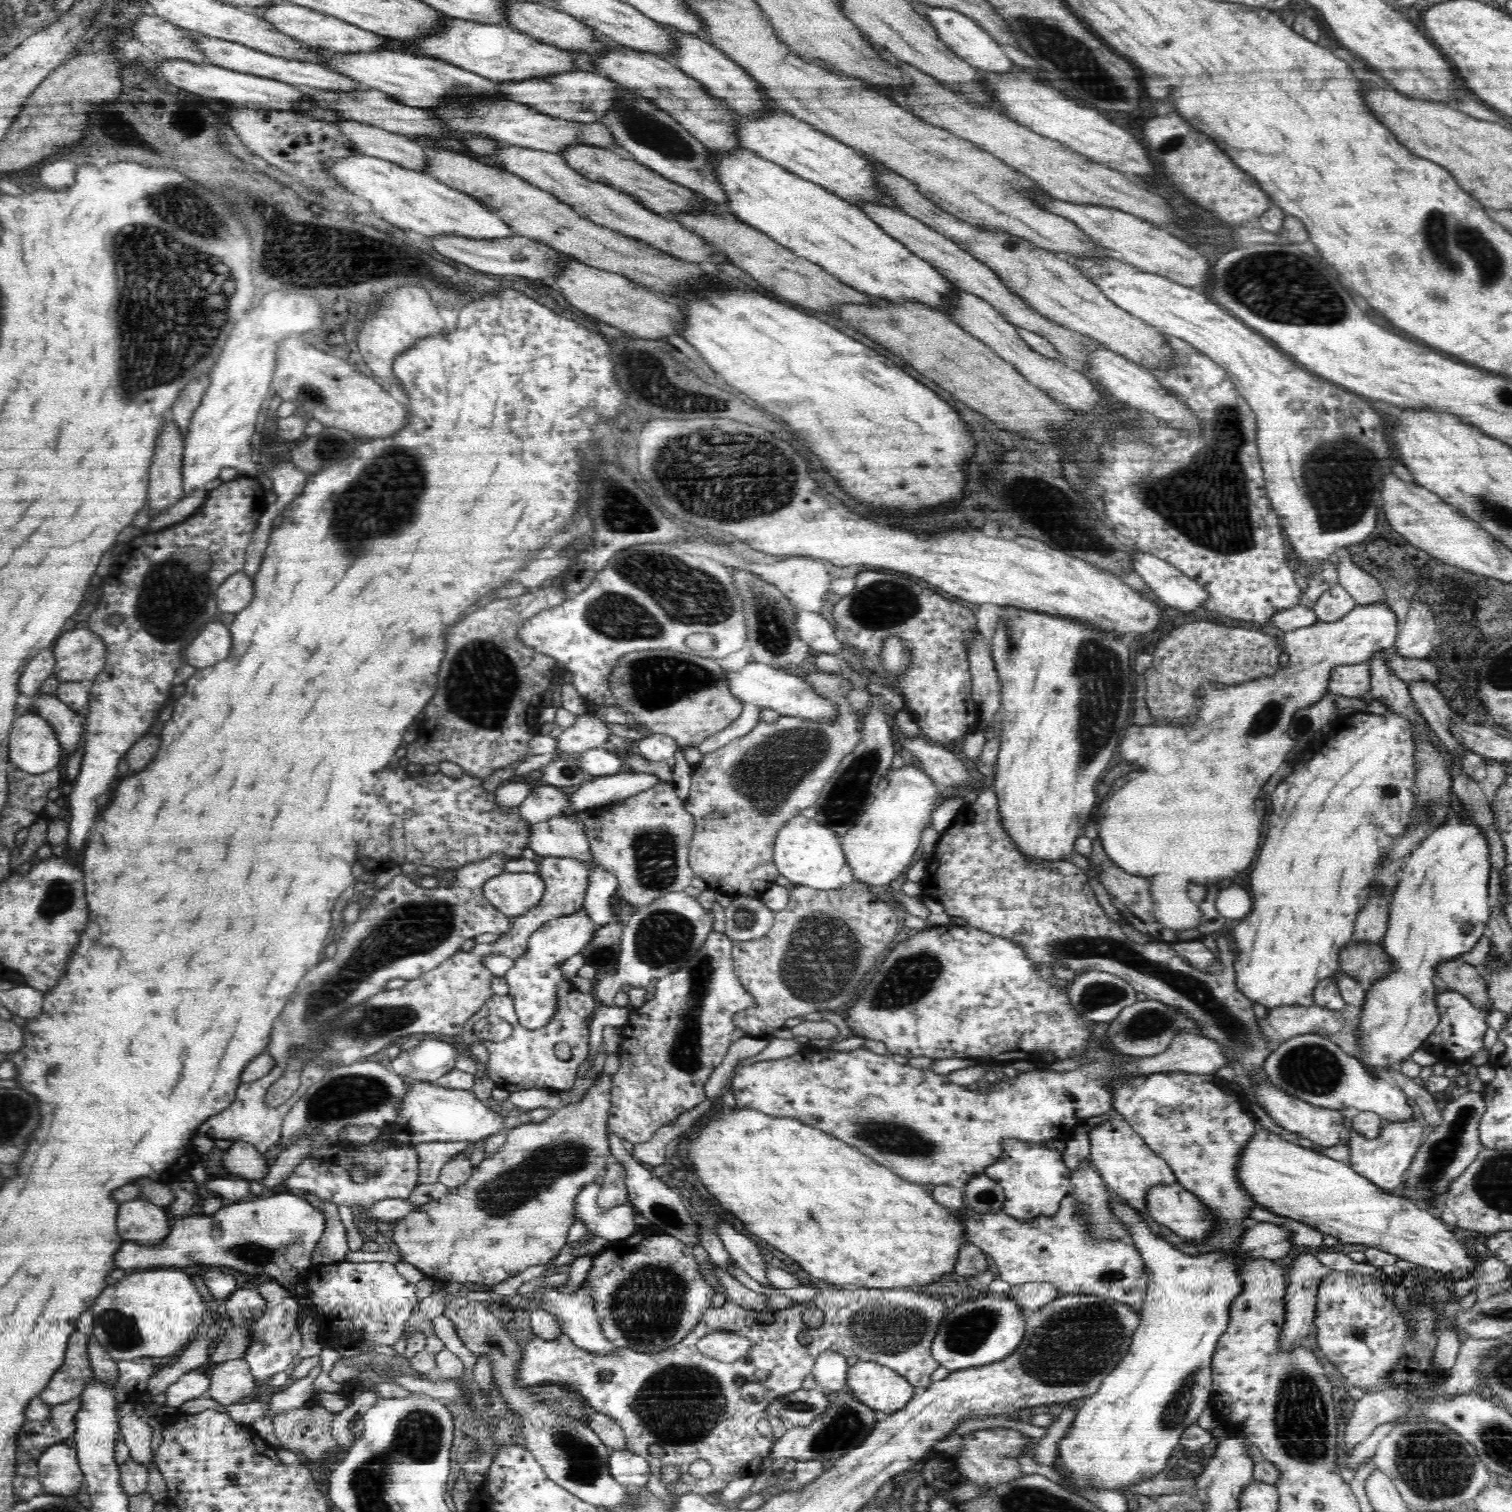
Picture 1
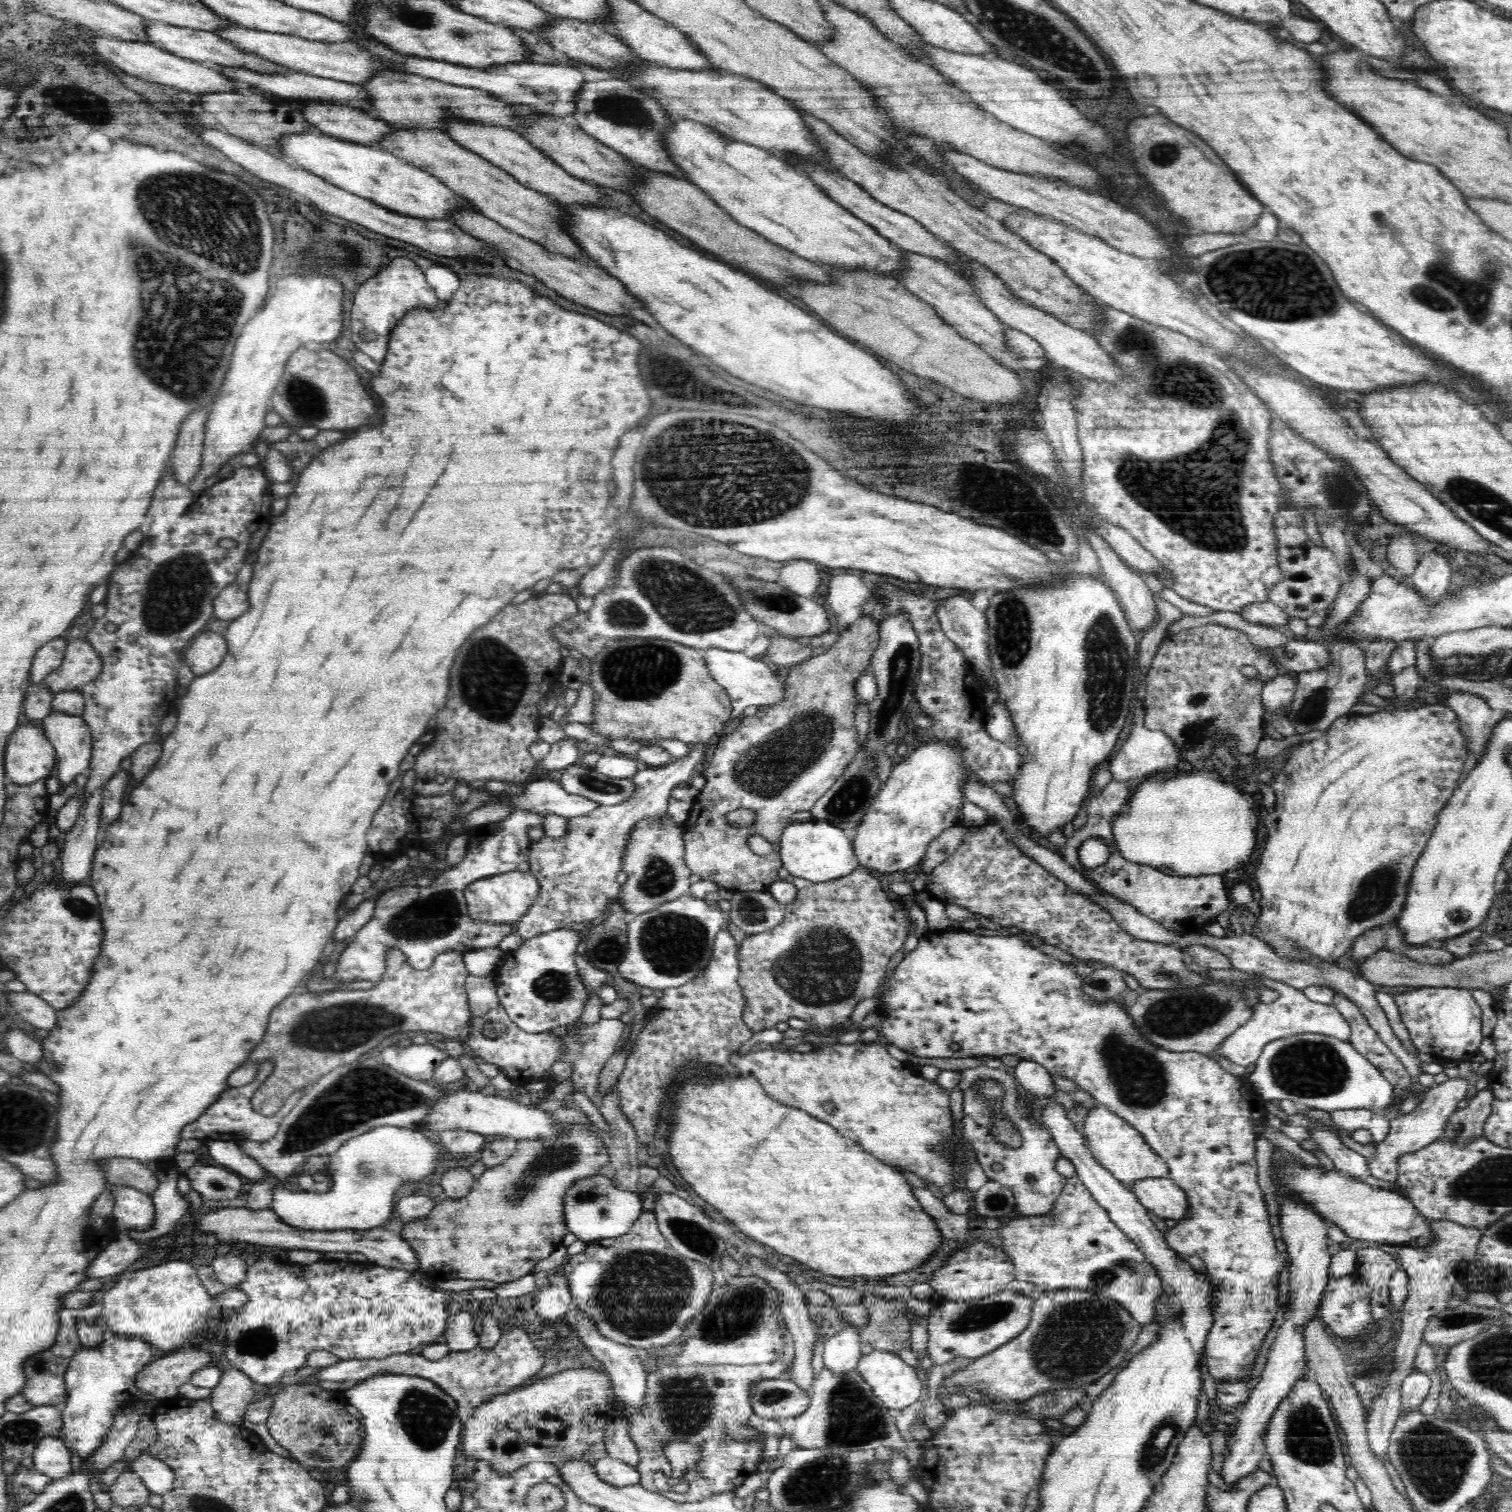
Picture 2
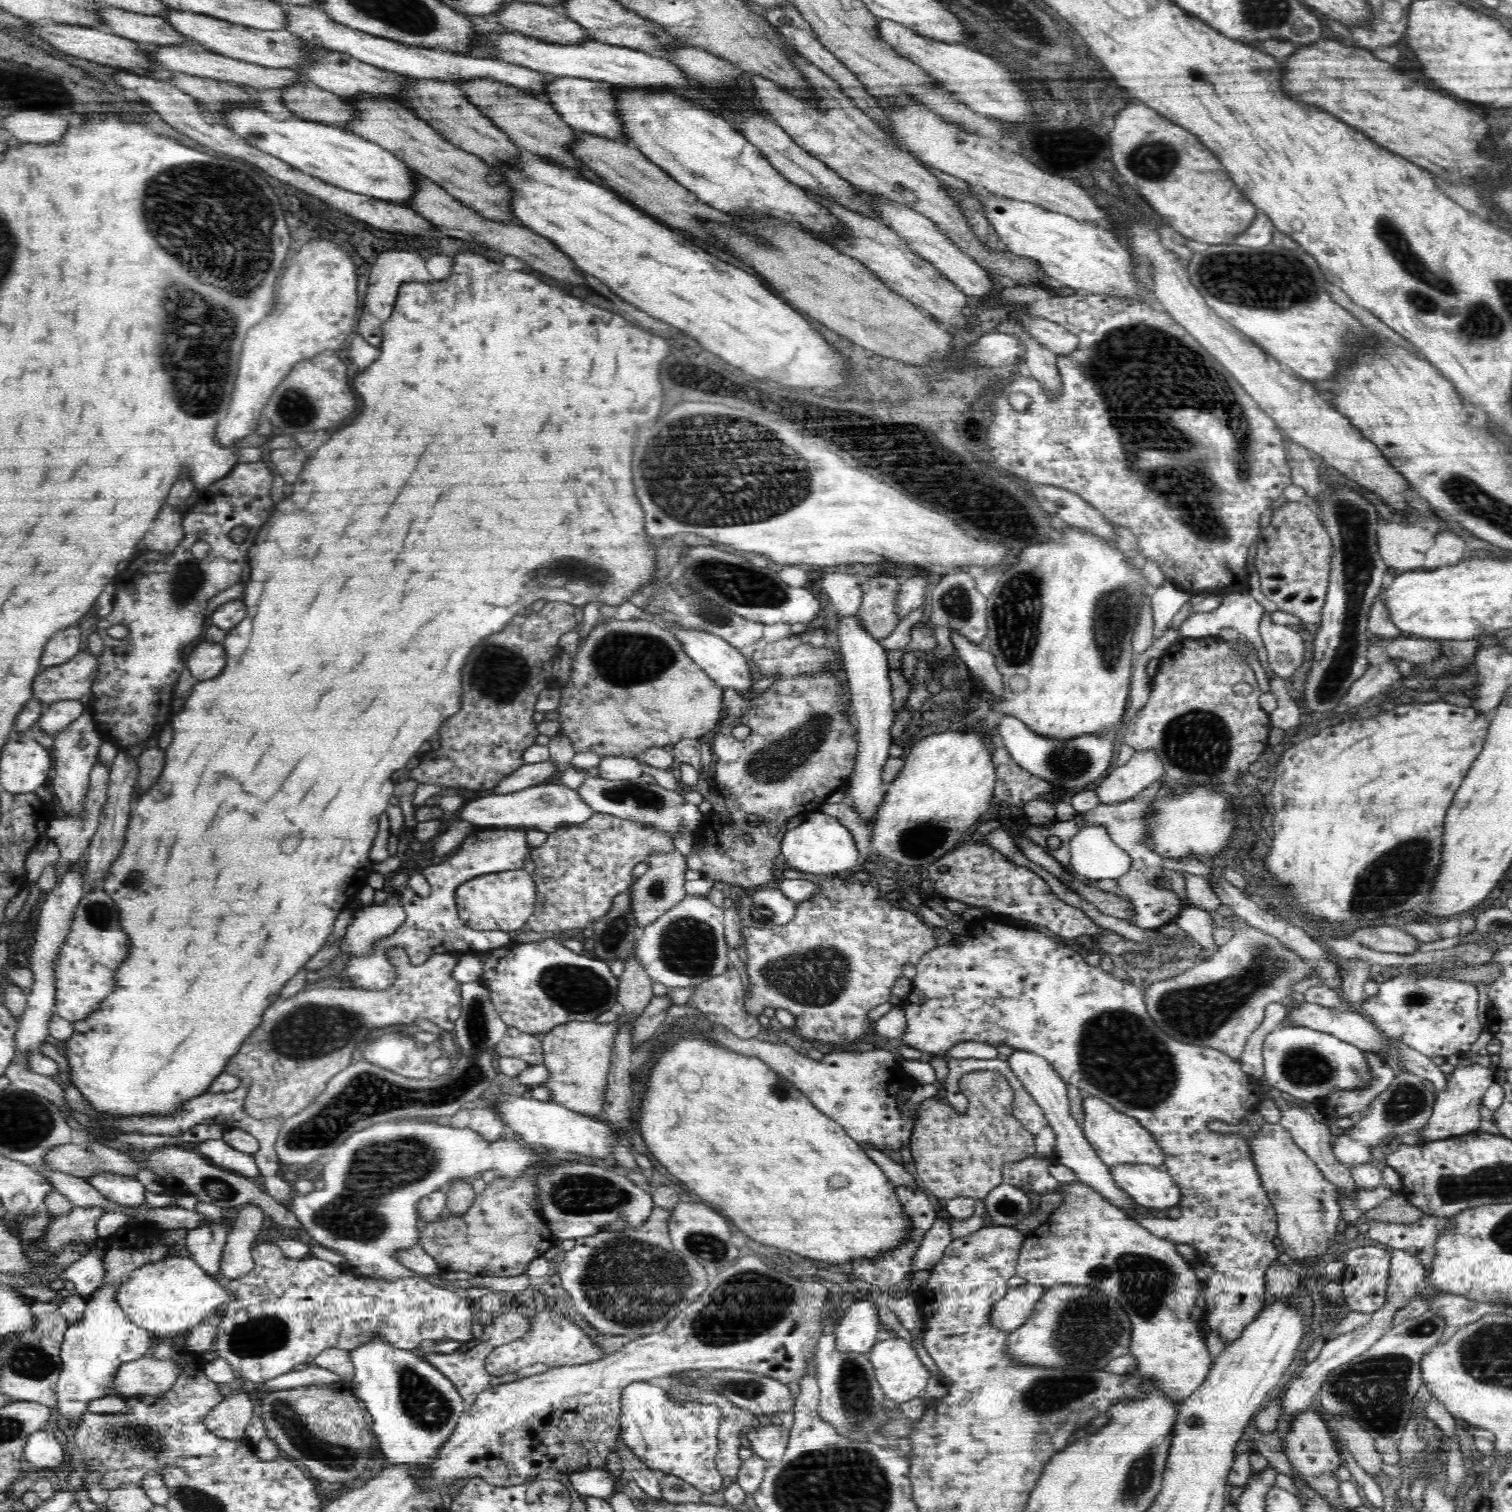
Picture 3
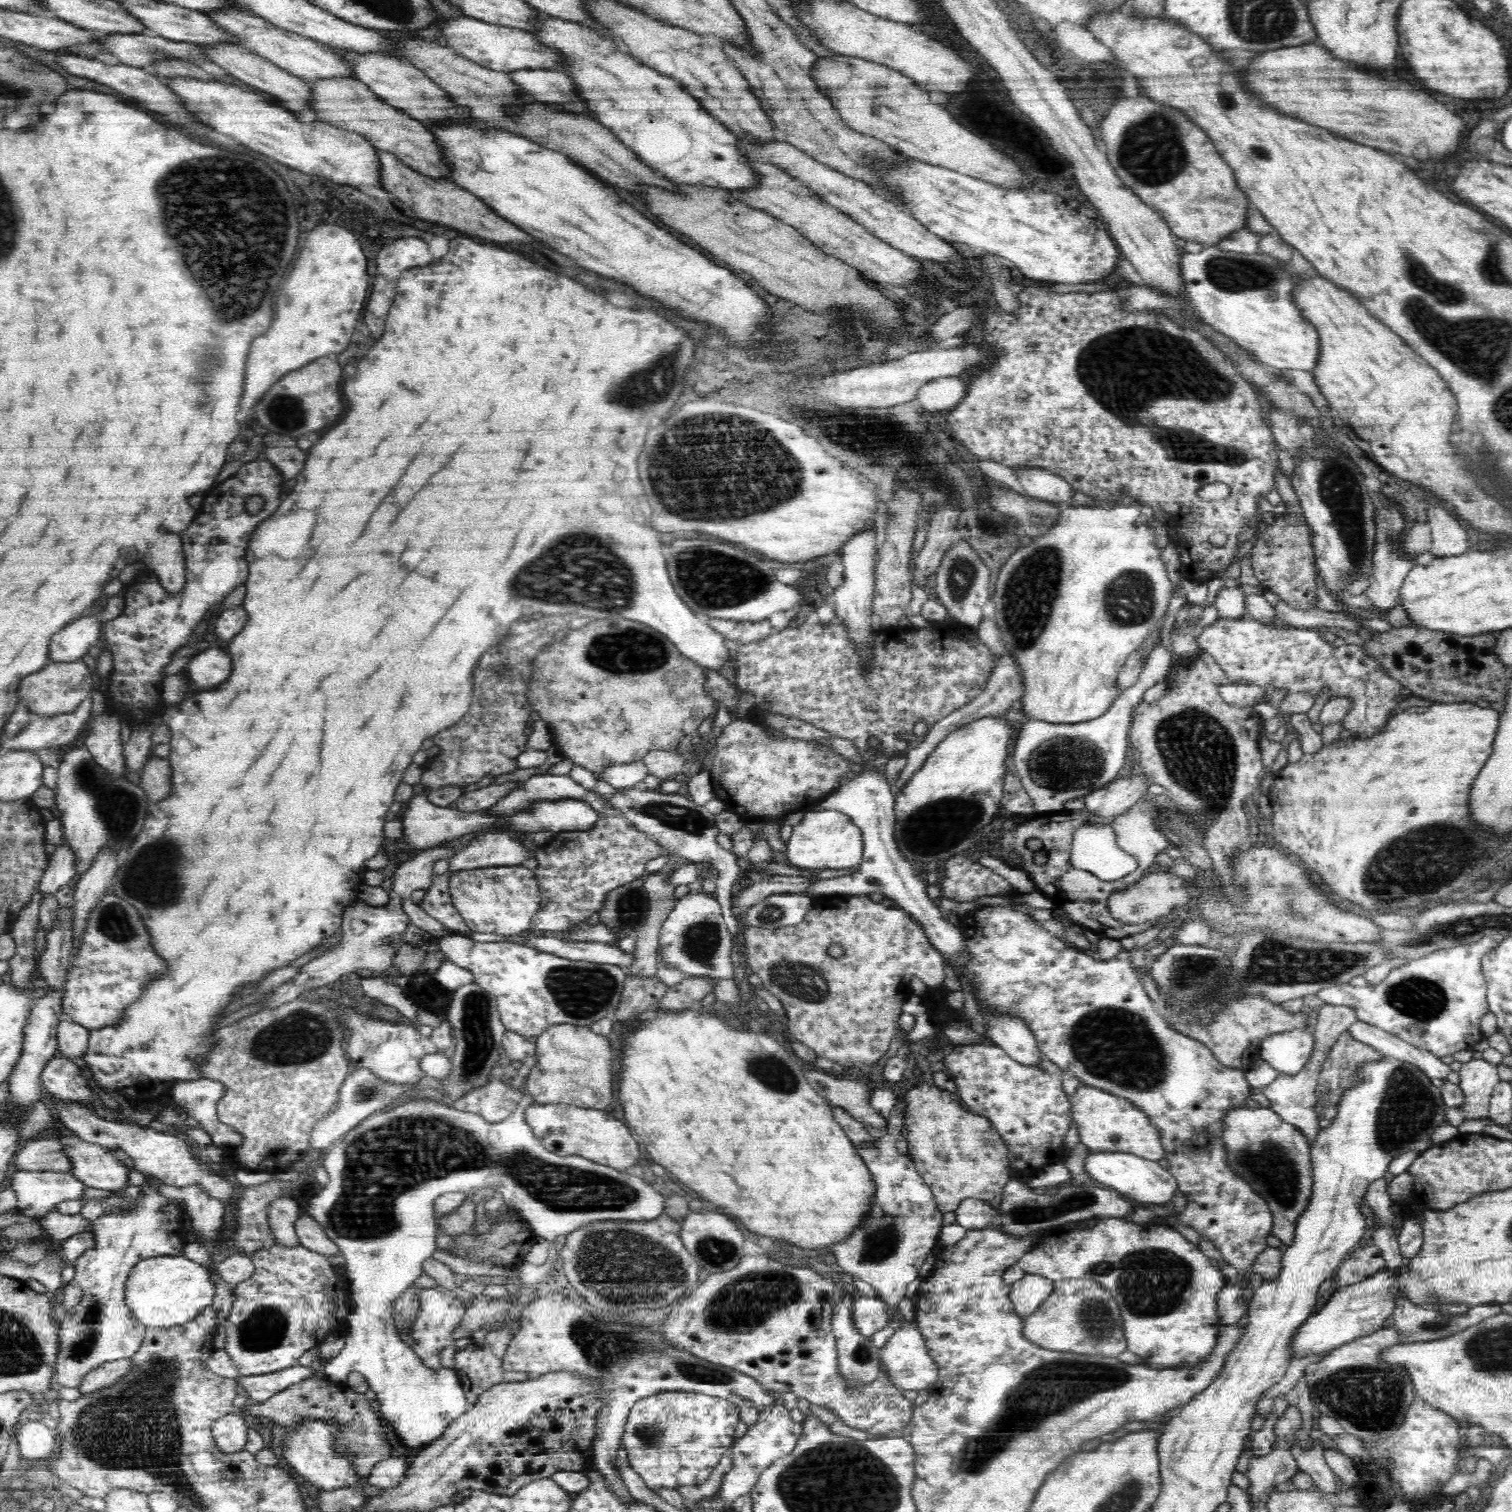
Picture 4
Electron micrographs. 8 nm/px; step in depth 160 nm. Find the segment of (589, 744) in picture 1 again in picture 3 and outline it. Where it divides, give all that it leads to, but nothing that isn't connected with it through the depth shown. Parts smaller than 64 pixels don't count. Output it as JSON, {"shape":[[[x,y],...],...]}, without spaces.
{"shape":[[[551,759],[546,760],[546,762],[524,763],[512,774],[506,776],[489,794],[504,795],[521,792],[526,788],[548,782],[557,775],[557,766]]]}

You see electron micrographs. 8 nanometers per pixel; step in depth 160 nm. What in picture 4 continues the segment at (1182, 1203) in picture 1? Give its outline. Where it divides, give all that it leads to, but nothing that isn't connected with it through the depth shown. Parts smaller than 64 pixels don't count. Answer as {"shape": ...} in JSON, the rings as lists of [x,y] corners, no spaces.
{"shape":[[[1092,1152],[1086,1158],[1086,1172],[1095,1181],[1114,1189],[1122,1196],[1138,1203],[1164,1205],[1176,1194],[1177,1182],[1169,1170],[1164,1170],[1158,1161],[1145,1160],[1126,1152]]]}

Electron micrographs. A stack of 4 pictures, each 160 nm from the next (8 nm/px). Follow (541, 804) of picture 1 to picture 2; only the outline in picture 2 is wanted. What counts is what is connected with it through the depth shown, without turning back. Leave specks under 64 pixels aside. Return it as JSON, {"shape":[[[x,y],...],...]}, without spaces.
{"shape":[[[516,810],[516,812],[512,812],[508,815],[508,818],[502,819],[500,822],[498,822],[498,825],[501,827],[501,829],[492,831],[489,829],[489,827],[485,828],[485,830],[478,830],[475,831],[472,835],[468,837],[467,840],[467,849],[465,852],[465,856],[462,859],[462,861],[456,865],[453,865],[451,867],[448,867],[447,871],[440,872],[438,878],[436,878],[433,883],[431,883],[429,886],[426,887],[419,887],[417,885],[415,886],[404,886],[404,887],[397,887],[393,888],[391,890],[386,890],[375,898],[375,911],[373,913],[372,918],[370,921],[365,925],[362,926],[361,930],[358,930],[356,934],[353,936],[353,939],[351,942],[348,943],[347,947],[341,952],[339,959],[337,960],[337,964],[335,964],[336,971],[335,971],[335,979],[329,979],[328,977],[322,978],[322,980],[310,980],[308,982],[308,978],[311,978],[309,976],[306,977],[306,979],[303,982],[306,982],[308,984],[307,990],[312,993],[327,993],[328,991],[338,991],[343,990],[339,989],[337,984],[339,982],[354,982],[356,980],[370,980],[370,982],[379,983],[380,979],[382,978],[382,975],[385,973],[386,965],[387,965],[387,950],[390,947],[396,947],[396,949],[400,949],[402,953],[404,953],[404,957],[408,959],[408,963],[410,963],[410,966],[414,969],[418,970],[424,970],[425,968],[430,968],[430,965],[434,962],[434,959],[438,954],[442,954],[446,951],[456,951],[456,952],[468,952],[470,950],[477,950],[480,948],[499,948],[500,942],[502,942],[502,939],[505,936],[508,936],[508,934],[512,934],[514,932],[515,926],[511,926],[508,924],[496,924],[492,925],[492,923],[478,923],[478,920],[472,920],[470,918],[470,915],[468,914],[467,904],[465,901],[464,891],[466,890],[466,887],[469,884],[472,884],[475,880],[489,877],[492,875],[502,874],[508,871],[513,871],[514,869],[518,868],[518,864],[520,862],[524,862],[527,860],[527,853],[530,850],[530,845],[532,843],[531,839],[528,836],[528,828],[534,828],[534,826],[538,826],[541,823],[541,818],[539,814],[532,814],[531,812],[524,812],[523,810]]]}

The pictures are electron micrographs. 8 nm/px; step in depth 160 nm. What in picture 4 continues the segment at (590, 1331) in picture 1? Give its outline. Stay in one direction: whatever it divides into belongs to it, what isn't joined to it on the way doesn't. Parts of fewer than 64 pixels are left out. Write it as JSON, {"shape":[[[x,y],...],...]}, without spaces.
{"shape":[[[666,1391],[656,1392],[656,1394],[650,1394],[646,1398],[640,1398],[638,1403],[633,1405],[631,1412],[627,1416],[625,1424],[624,1434],[622,1435],[621,1446],[626,1449],[628,1455],[628,1462],[630,1468],[639,1474],[639,1477],[645,1482],[645,1485],[652,1492],[656,1493],[660,1488],[670,1488],[678,1490],[682,1486],[699,1485],[705,1480],[711,1477],[712,1471],[716,1468],[717,1464],[720,1464],[722,1456],[725,1453],[729,1453],[733,1442],[737,1438],[734,1435],[736,1432],[736,1424],[740,1422],[741,1409],[730,1402],[730,1400],[724,1400],[715,1396],[708,1396],[704,1393],[699,1392],[684,1392],[684,1391]]]}

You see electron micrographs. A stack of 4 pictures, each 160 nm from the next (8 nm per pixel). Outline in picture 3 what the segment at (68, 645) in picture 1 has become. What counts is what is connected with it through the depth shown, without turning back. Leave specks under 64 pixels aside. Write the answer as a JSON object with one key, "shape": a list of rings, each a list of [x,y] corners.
{"shape":[[[80,652],[68,663],[46,667],[33,682],[33,698],[42,701],[46,707],[58,700],[86,699],[98,676],[98,660],[90,652]]]}

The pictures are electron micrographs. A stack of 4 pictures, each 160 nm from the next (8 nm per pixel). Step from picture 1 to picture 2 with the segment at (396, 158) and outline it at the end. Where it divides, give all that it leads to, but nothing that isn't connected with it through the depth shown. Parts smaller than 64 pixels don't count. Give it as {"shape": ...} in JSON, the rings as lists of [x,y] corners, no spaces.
{"shape":[[[310,101],[301,113],[322,133],[372,147],[379,148],[379,142],[392,130],[389,123],[356,107]]]}

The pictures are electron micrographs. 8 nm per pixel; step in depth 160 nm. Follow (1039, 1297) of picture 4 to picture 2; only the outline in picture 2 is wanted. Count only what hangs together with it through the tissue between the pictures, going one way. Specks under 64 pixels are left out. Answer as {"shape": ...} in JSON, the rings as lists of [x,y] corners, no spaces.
{"shape":[[[1005,1288],[972,1302],[948,1302],[932,1307],[928,1316],[927,1351],[934,1364],[942,1365],[954,1357],[977,1359],[1019,1335],[1030,1322],[1033,1295],[1022,1295]]]}

